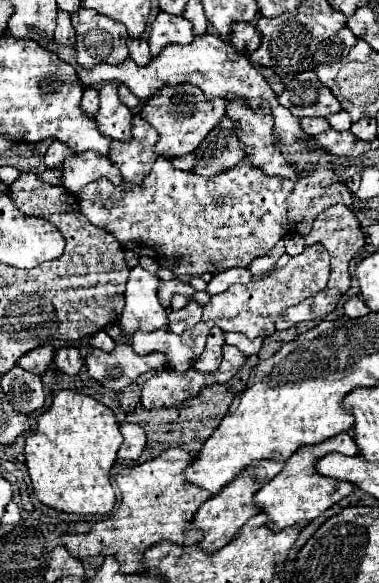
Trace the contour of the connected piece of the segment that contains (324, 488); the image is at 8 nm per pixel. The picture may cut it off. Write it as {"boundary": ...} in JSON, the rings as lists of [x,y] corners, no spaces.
{"boundary":[[[341,433],[335,435],[333,439],[327,439],[319,445],[309,445],[309,447],[301,447],[301,451],[293,453],[291,459],[285,463],[283,471],[279,475],[275,475],[267,485],[263,485],[257,495],[255,495],[255,503],[267,513],[269,523],[267,527],[273,531],[281,531],[285,527],[291,525],[305,525],[313,519],[317,519],[319,515],[323,515],[323,511],[327,511],[329,507],[333,507],[335,503],[339,503],[341,499],[345,499],[355,485],[347,483],[347,481],[339,481],[339,479],[331,479],[331,477],[321,477],[315,469],[315,463],[319,457],[325,457],[327,453],[345,453],[345,455],[359,455],[359,449],[353,441],[353,437],[349,433]]]}

